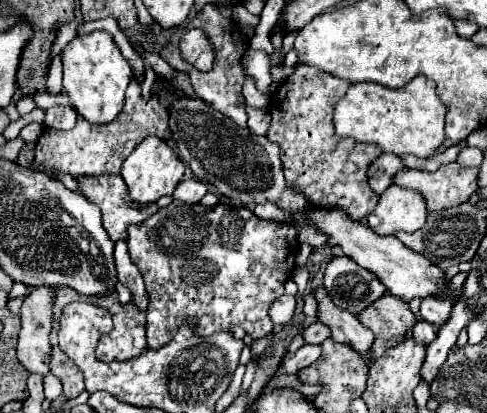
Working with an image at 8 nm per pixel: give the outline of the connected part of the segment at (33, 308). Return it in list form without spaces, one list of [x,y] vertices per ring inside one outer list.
[[[36,287],[22,305],[22,331],[18,339],[18,359],[30,371],[48,374],[50,329],[52,329],[52,289]]]

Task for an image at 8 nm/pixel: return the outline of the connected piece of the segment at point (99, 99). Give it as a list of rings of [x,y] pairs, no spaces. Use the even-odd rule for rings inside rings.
[[[94,31],[84,37],[72,39],[62,51],[64,65],[64,93],[70,97],[72,107],[88,123],[110,123],[124,107],[126,87],[132,79],[132,69],[122,57],[114,39],[104,31]]]

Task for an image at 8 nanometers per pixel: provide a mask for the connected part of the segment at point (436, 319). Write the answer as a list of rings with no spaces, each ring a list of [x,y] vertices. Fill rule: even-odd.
[[[422,299],[420,317],[424,317],[428,323],[440,329],[450,319],[450,311],[452,303],[440,303],[440,299]]]

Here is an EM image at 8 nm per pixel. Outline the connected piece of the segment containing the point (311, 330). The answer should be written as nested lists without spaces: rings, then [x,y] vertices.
[[[314,321],[312,325],[308,325],[304,329],[306,343],[324,343],[328,337],[330,337],[330,329],[320,321]]]

